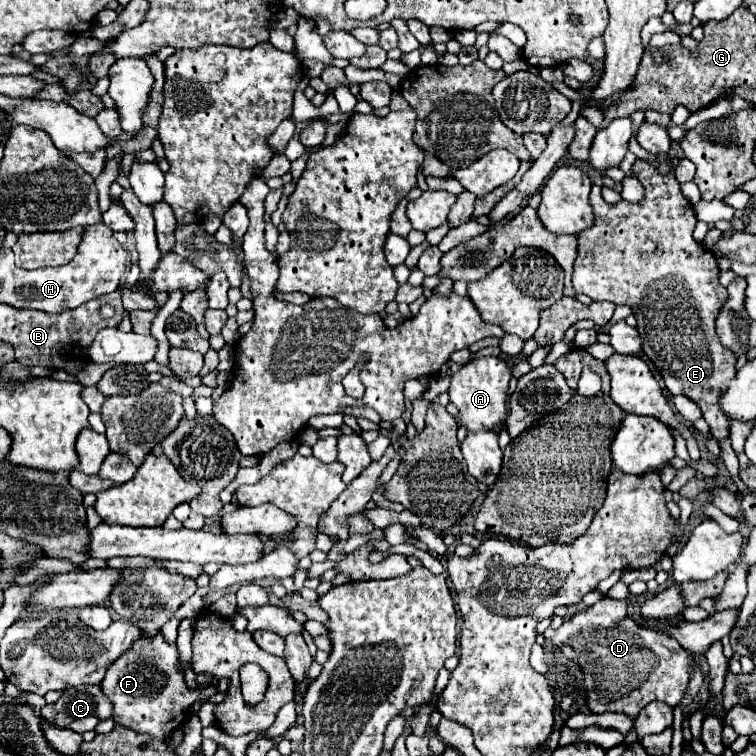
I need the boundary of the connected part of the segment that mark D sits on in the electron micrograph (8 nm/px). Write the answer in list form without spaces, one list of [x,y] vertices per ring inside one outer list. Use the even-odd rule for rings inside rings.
[[[602,598],[584,612],[564,620],[560,628],[548,628],[543,635],[582,670],[586,706],[590,712],[624,712],[636,718],[640,710],[654,700],[662,700],[674,708],[684,698],[684,690],[688,690],[692,676],[690,654],[674,638],[668,638],[668,634],[628,618],[626,608],[628,600]],[[602,618],[606,618],[604,624],[600,622]]]

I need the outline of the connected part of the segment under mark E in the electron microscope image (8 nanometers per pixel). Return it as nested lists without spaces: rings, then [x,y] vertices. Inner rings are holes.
[[[636,160],[632,174],[644,186],[644,198],[638,204],[620,202],[606,204],[602,200],[602,186],[592,186],[590,204],[594,208],[596,222],[590,230],[584,230],[578,236],[578,258],[574,262],[572,284],[578,294],[586,294],[592,300],[608,300],[620,304],[620,300],[628,300],[638,320],[638,336],[642,340],[642,352],[654,362],[656,370],[664,380],[664,388],[668,394],[684,394],[694,400],[704,420],[710,426],[710,432],[716,440],[724,440],[730,434],[730,422],[722,412],[718,398],[728,386],[730,378],[736,374],[736,354],[720,344],[716,334],[716,318],[728,300],[728,292],[718,282],[718,262],[712,250],[698,244],[692,236],[696,228],[696,214],[692,204],[682,196],[680,184],[674,174],[660,176],[650,164],[644,160]]]

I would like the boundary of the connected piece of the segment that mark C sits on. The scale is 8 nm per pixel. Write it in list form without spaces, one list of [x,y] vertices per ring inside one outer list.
[[[100,686],[66,688],[56,704],[48,704],[40,714],[56,726],[66,726],[78,734],[94,730],[98,722],[110,718],[112,702],[104,696]]]

